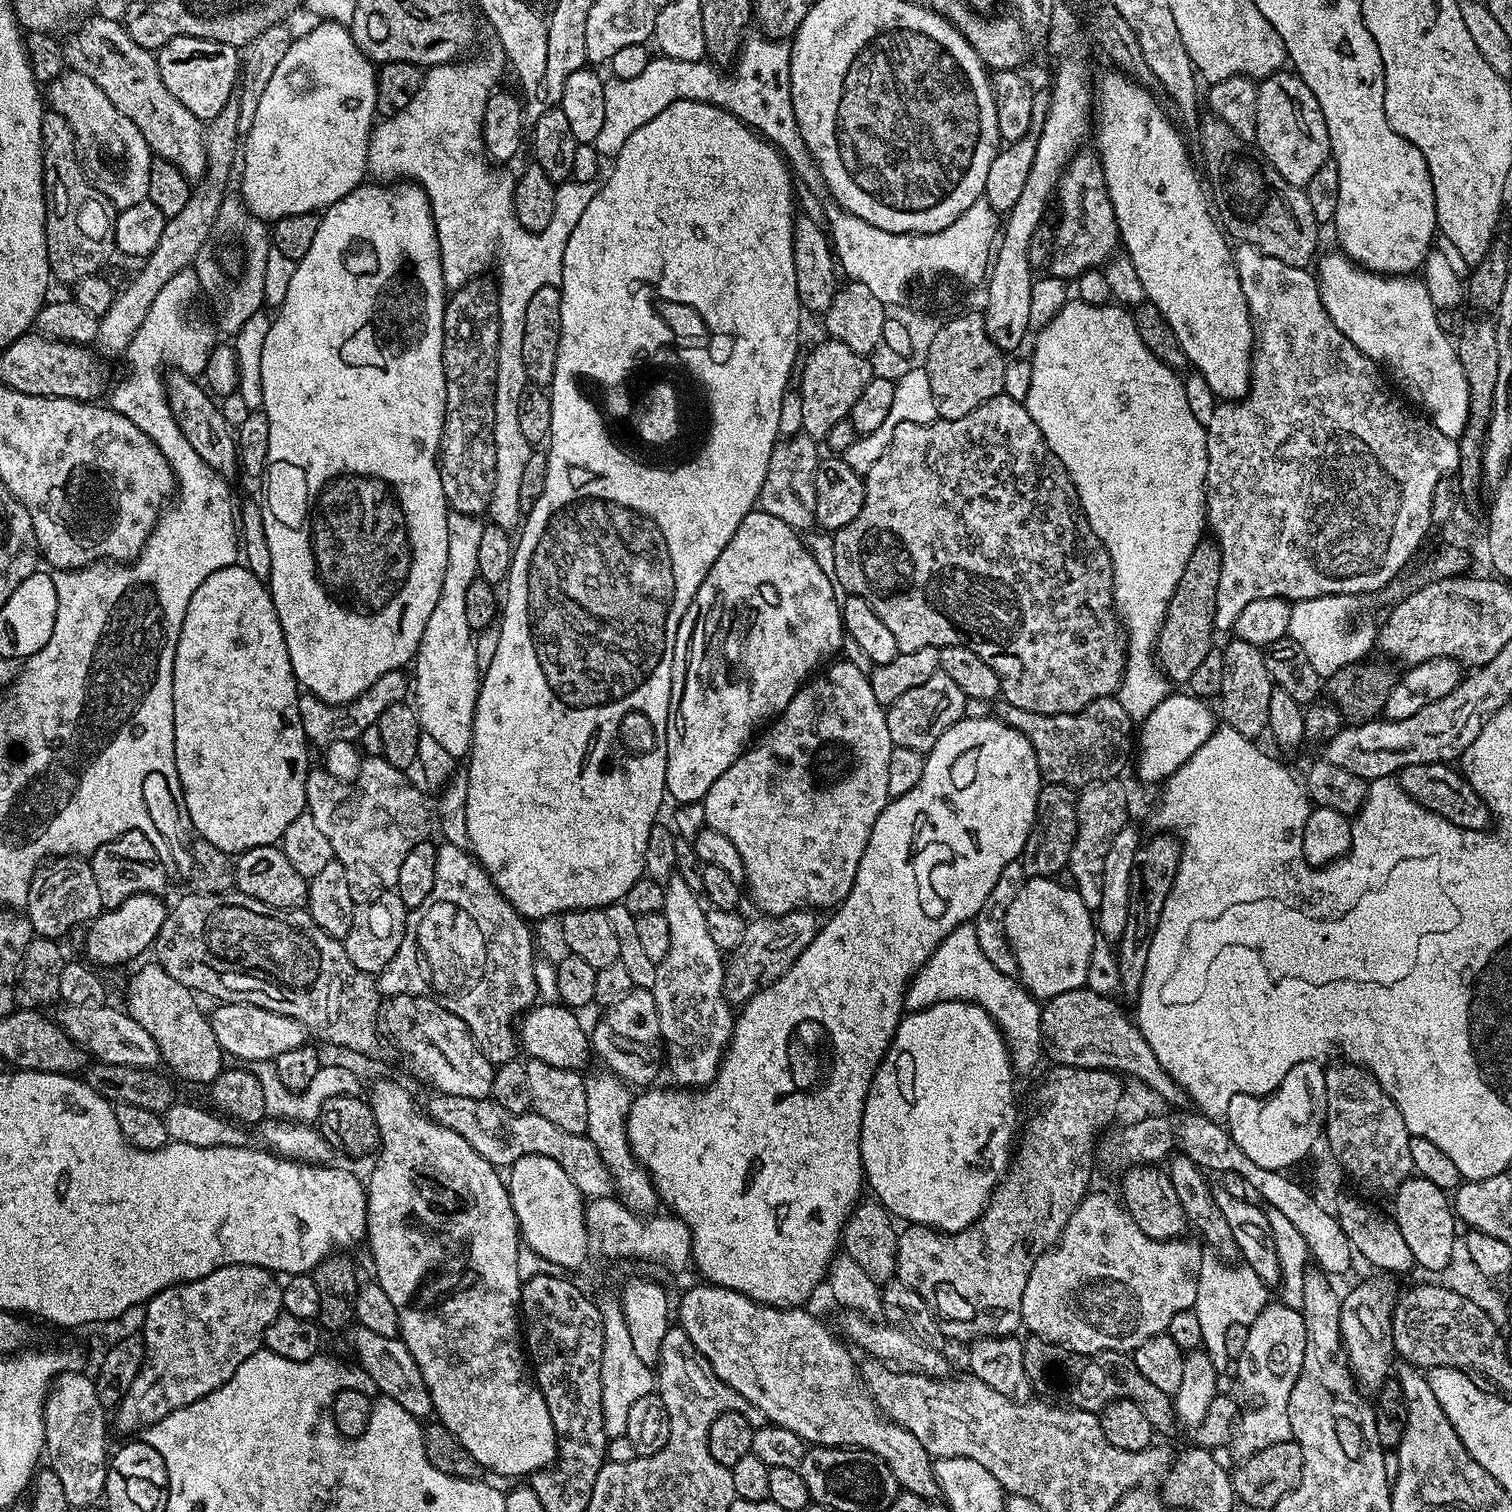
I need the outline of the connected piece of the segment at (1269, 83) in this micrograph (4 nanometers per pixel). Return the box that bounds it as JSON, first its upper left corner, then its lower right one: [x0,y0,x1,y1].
[1254,71,1332,188]

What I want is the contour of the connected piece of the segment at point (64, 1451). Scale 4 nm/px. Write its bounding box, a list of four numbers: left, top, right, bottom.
[42,1371,110,1508]

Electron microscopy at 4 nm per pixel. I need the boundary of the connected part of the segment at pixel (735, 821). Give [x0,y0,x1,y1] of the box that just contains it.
[702,660,894,916]

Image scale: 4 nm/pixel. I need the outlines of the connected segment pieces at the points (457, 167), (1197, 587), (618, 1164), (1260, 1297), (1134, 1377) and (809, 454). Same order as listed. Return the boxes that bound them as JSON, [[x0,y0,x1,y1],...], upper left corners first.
[[367,50,566,534],[1156,538,1221,683],[584,1070,662,1217],[1193,1249,1270,1372],[1023,1335,1177,1433],[758,434,822,530]]

